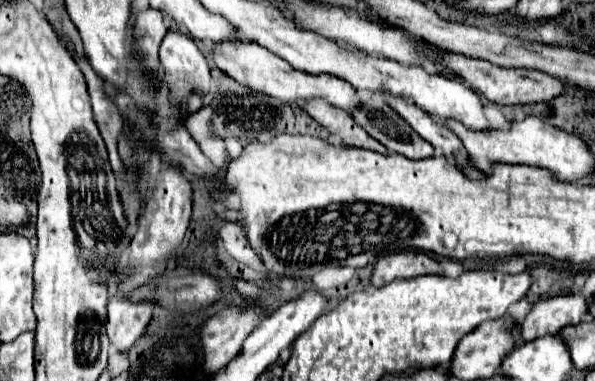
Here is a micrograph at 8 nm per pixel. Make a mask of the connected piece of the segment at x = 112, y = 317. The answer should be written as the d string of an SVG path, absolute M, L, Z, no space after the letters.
M120 296L112 298L106 316L106 334L110 344L118 352L126 352L146 330L152 310L152 304L134 304L130 300L122 300Z

